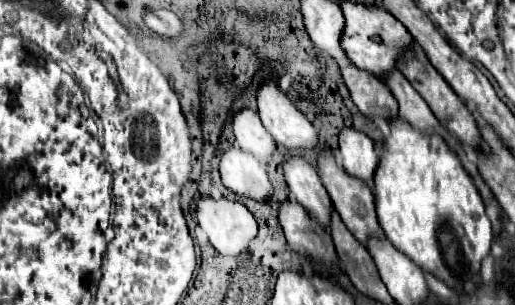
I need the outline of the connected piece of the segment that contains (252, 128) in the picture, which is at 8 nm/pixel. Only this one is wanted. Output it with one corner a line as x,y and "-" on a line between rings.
241,109
233,113
231,123
239,147
253,153
261,161
261,165
267,165
271,159
271,151
275,149
275,141
263,127
257,109

